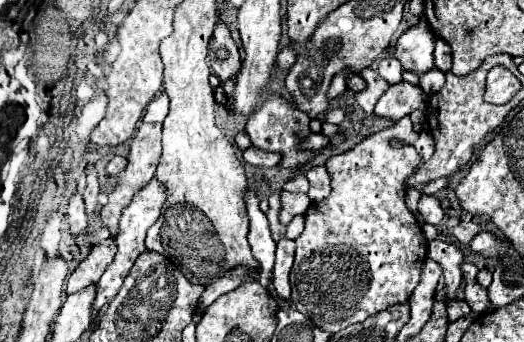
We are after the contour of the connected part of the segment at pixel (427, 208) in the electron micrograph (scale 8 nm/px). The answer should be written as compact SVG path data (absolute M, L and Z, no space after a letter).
M422 195L420 203L418 203L418 211L424 217L424 221L430 225L438 225L444 219L442 205L434 195Z

